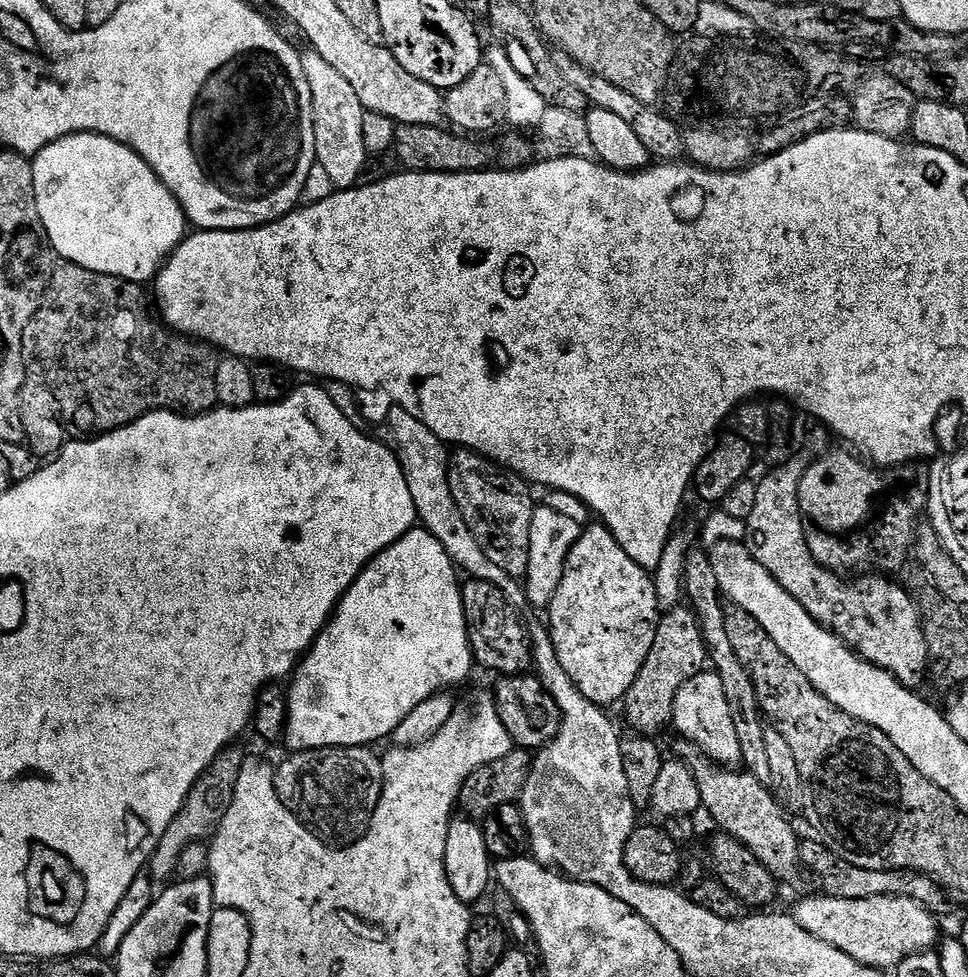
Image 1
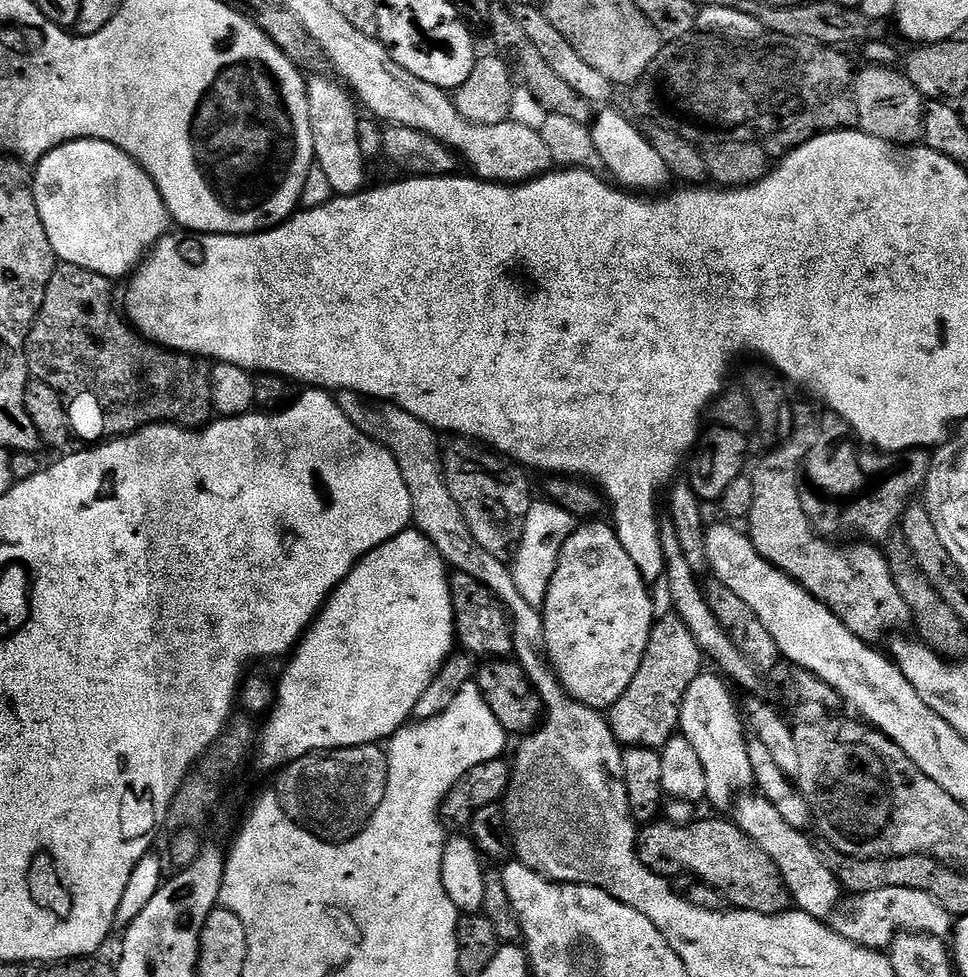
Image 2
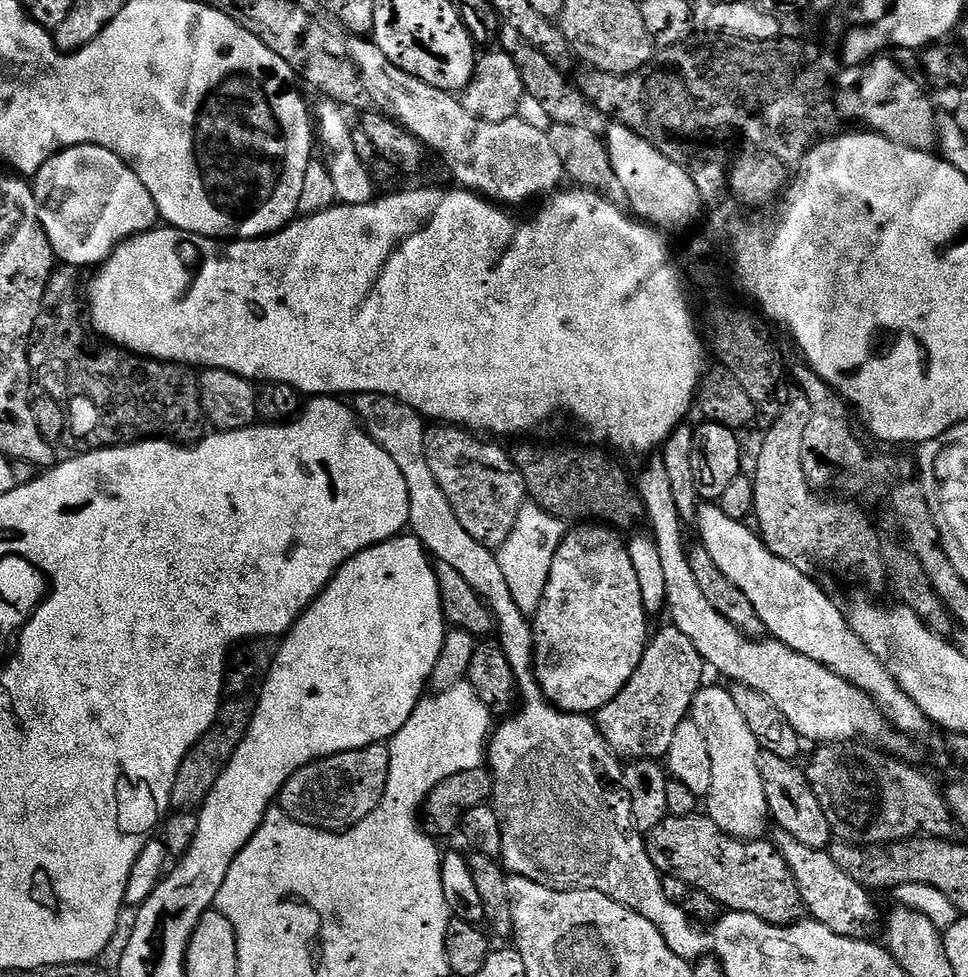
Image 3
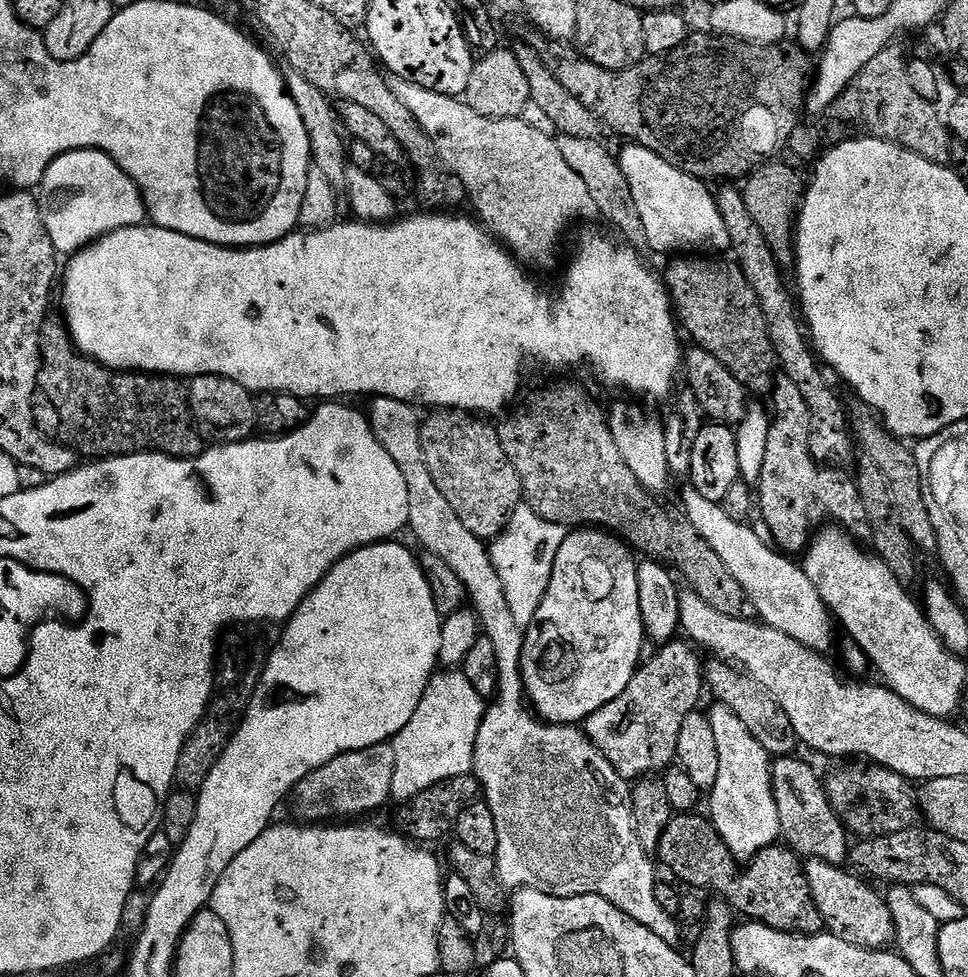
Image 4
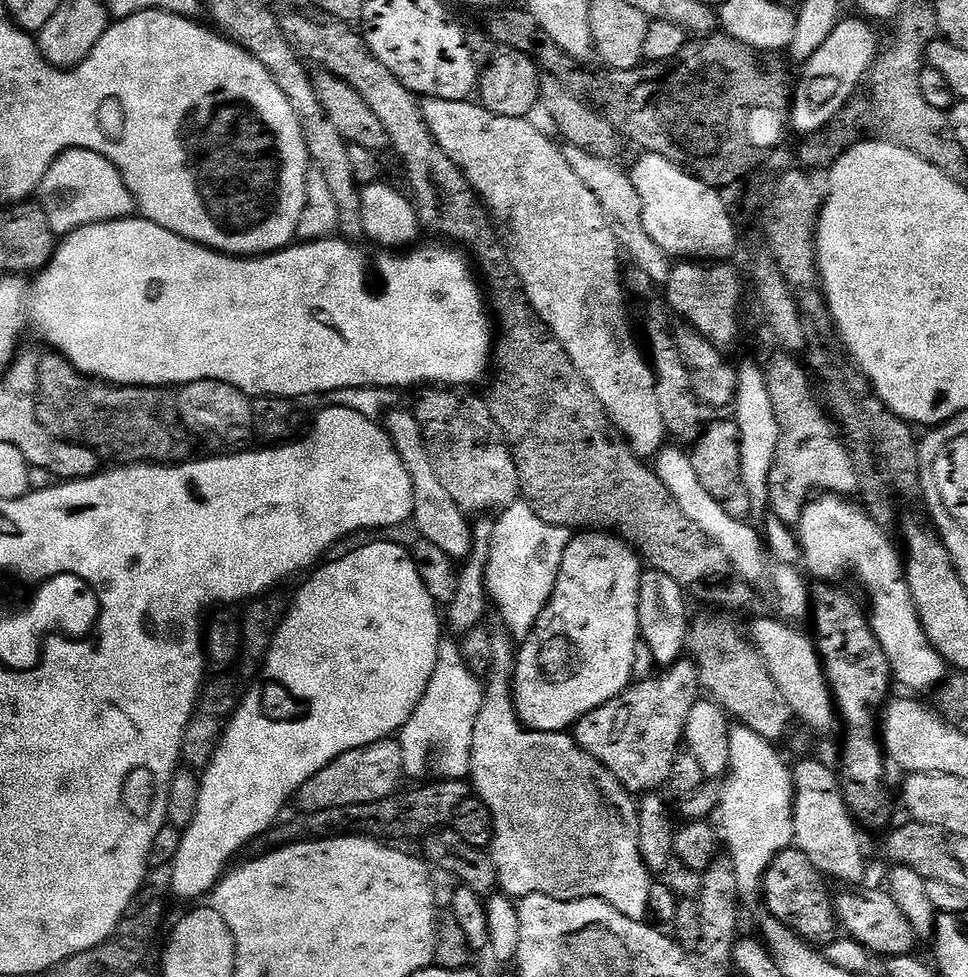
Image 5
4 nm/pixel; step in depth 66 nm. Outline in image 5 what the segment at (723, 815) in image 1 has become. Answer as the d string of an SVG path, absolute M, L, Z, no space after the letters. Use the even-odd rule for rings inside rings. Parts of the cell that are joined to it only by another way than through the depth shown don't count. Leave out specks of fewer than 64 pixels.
M844 890L835 897L836 918L841 929L844 928L849 937L857 944L868 949L873 957L891 958L894 956L910 956L917 950L918 937L906 922L906 914L898 907L898 902L887 890L880 892L856 892L860 890Z

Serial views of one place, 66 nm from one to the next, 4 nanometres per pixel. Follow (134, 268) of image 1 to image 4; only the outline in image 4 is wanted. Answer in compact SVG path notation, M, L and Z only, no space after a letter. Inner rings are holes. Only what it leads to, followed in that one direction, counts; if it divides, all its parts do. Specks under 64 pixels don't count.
M94 148L63 152L46 170L38 199L42 222L60 254L75 254L111 232L136 228L146 220L139 186L109 156Z

